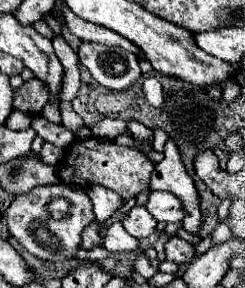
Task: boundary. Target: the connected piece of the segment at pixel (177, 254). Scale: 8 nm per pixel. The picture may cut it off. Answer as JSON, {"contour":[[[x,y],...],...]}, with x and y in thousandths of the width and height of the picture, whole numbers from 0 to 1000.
{"contour":[[[702,819],[669,854],[678,903],[702,903],[718,917],[767,917],[792,896],[792,854],[727,819]]]}

